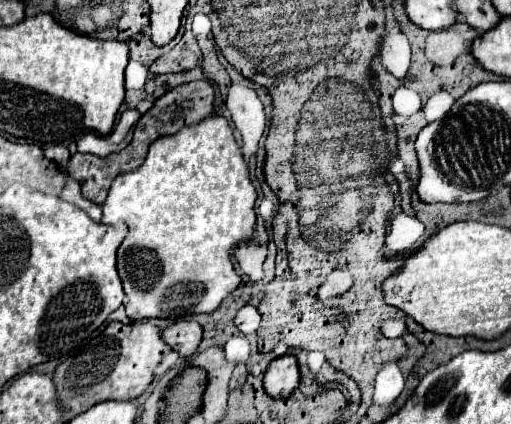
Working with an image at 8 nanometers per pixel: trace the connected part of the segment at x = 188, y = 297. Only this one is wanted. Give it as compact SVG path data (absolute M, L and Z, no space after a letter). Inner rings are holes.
M208 116L202 122L198 122L196 126L188 126L182 128L180 132L176 132L174 136L162 136L160 140L150 144L148 156L142 162L142 166L138 166L136 170L118 174L110 186L110 192L106 196L106 202L102 204L102 222L112 224L112 222L124 222L128 226L128 236L126 240L120 244L118 248L118 276L122 280L124 286L124 294L126 294L126 314L130 320L144 320L144 318L178 318L184 314L206 314L206 312L214 312L220 302L234 292L240 286L240 276L236 274L234 266L232 266L232 252L236 248L238 242L242 240L250 240L254 234L254 224L256 224L256 214L254 214L254 202L256 202L256 190L250 182L250 174L248 174L248 166L242 158L242 150L234 140L232 128L228 126L228 120L224 116Z

